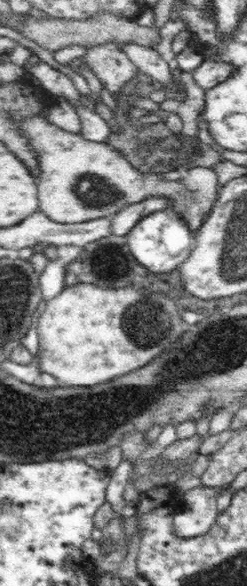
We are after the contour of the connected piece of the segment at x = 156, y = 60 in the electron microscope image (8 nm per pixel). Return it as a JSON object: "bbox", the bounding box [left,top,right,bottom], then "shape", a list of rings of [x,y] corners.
{"bbox":[116,44,179,86],"shape":[[[124,44],[116,48],[125,52],[141,72],[150,75],[163,86],[179,86],[171,83],[171,73],[167,62],[153,48],[143,47],[141,44]]]}

